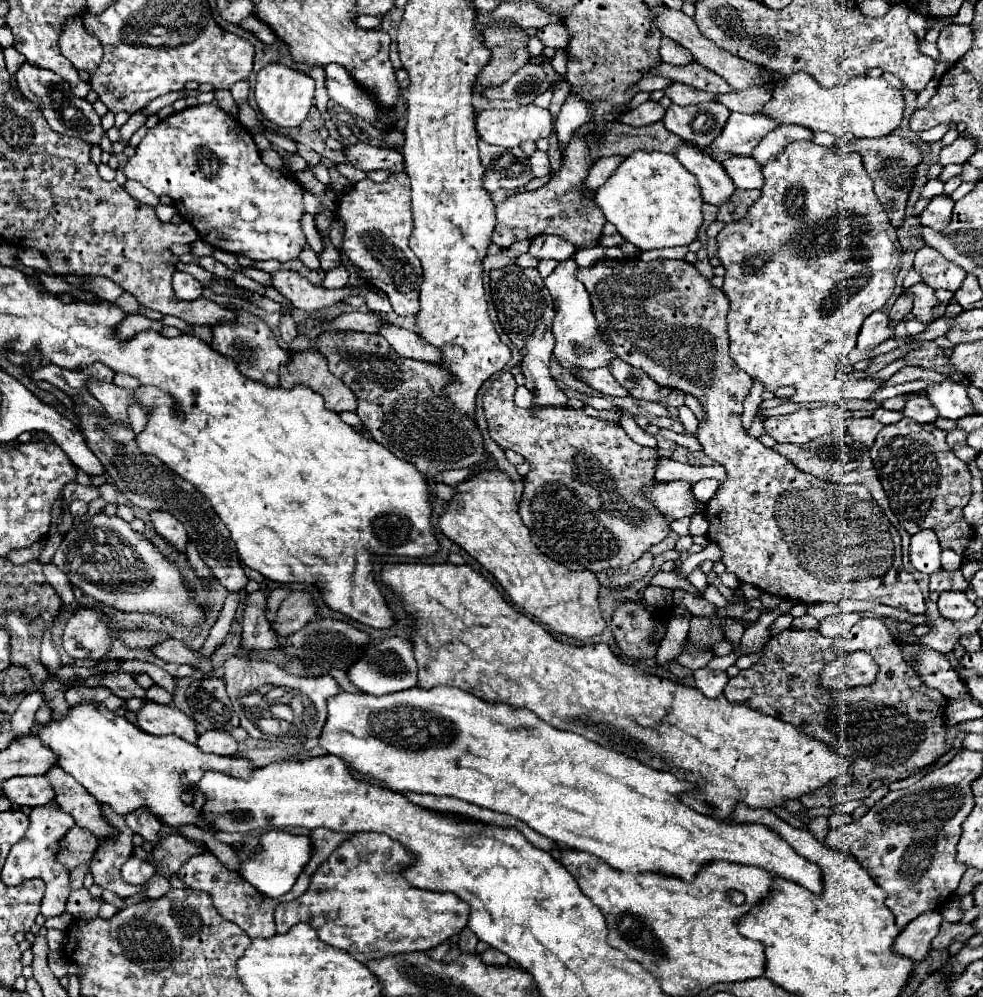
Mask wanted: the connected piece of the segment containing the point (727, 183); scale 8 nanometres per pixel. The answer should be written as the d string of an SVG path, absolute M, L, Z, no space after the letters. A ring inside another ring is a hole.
M682 143L678 147L678 151L674 151L674 157L692 175L696 175L700 189L702 189L702 197L704 197L706 203L720 205L736 191L730 177L724 171L722 163L718 163L710 155L702 153L698 147L694 147L690 143Z

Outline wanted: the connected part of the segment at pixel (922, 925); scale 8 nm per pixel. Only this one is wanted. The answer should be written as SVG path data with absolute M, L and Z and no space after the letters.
M940 909L918 915L918 919L910 921L908 927L894 939L892 951L910 959L912 963L920 963L930 949L930 941L938 935L938 927L942 923Z

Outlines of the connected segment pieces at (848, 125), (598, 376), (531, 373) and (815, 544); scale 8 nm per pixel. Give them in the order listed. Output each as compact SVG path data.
M804 71L780 79L782 87L766 87L772 99L760 111L760 115L774 119L778 125L802 125L810 131L828 131L834 137L852 131L856 137L872 139L892 133L902 119L902 91L894 89L882 77L872 79L868 75L856 75L854 79L848 79L848 83L830 89L818 85L818 81Z
M606 367L586 371L584 383L590 385L592 389L596 389L596 391L602 391L602 393L608 393L608 395L616 395L616 397L626 397L628 395L628 391L612 377L612 373Z
M508 265L504 269L490 271L490 289L492 301L496 305L496 313L500 319L502 329L510 337L510 341L520 349L520 365L522 375L526 377L526 387L534 391L534 405L560 405L564 407L568 397L556 387L554 379L548 371L548 361L554 349L554 335L552 335L552 319L554 319L554 303L550 293L546 291L538 269L522 269L516 265Z
M602 259L592 267L582 267L576 275L588 289L592 311L600 333L610 343L610 351L624 363L642 369L658 385L678 387L694 395L704 407L704 419L698 423L698 441L702 451L724 465L728 477L720 483L708 501L704 515L708 519L708 539L722 549L722 563L740 581L752 583L764 593L790 601L838 603L842 599L866 599L890 605L908 613L924 615L926 605L914 577L902 567L900 535L882 515L870 491L864 485L838 485L798 471L786 457L764 447L740 423L742 403L750 393L754 379L740 371L728 353L726 315L730 301L726 293L714 287L698 269L684 259L654 259L650 263L630 259Z

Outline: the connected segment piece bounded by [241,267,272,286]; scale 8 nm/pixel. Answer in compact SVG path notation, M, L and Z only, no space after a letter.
M243 267L241 269L241 272L245 276L253 280L256 280L258 283L260 283L263 286L272 286L269 273L254 269L252 267Z

